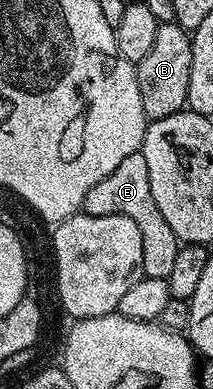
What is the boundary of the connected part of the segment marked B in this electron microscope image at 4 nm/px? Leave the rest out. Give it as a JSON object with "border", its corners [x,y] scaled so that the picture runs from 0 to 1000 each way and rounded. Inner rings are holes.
{"border":[[[822,59],[751,64],[700,136],[667,154],[634,159],[648,244],[667,244],[667,285],[700,314],[779,306],[878,272],[892,234],[897,118],[887,77]]]}

